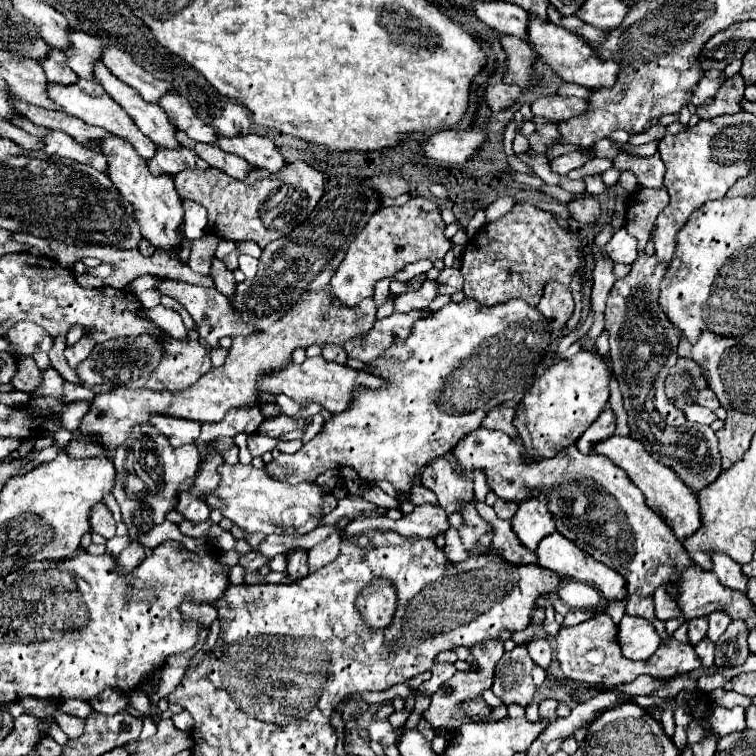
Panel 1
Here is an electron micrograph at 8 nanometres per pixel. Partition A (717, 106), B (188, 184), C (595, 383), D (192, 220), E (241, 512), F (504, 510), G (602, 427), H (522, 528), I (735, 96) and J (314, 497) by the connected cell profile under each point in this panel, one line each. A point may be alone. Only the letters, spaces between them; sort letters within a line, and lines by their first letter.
A I
B
C
D
E J
F
G
H

